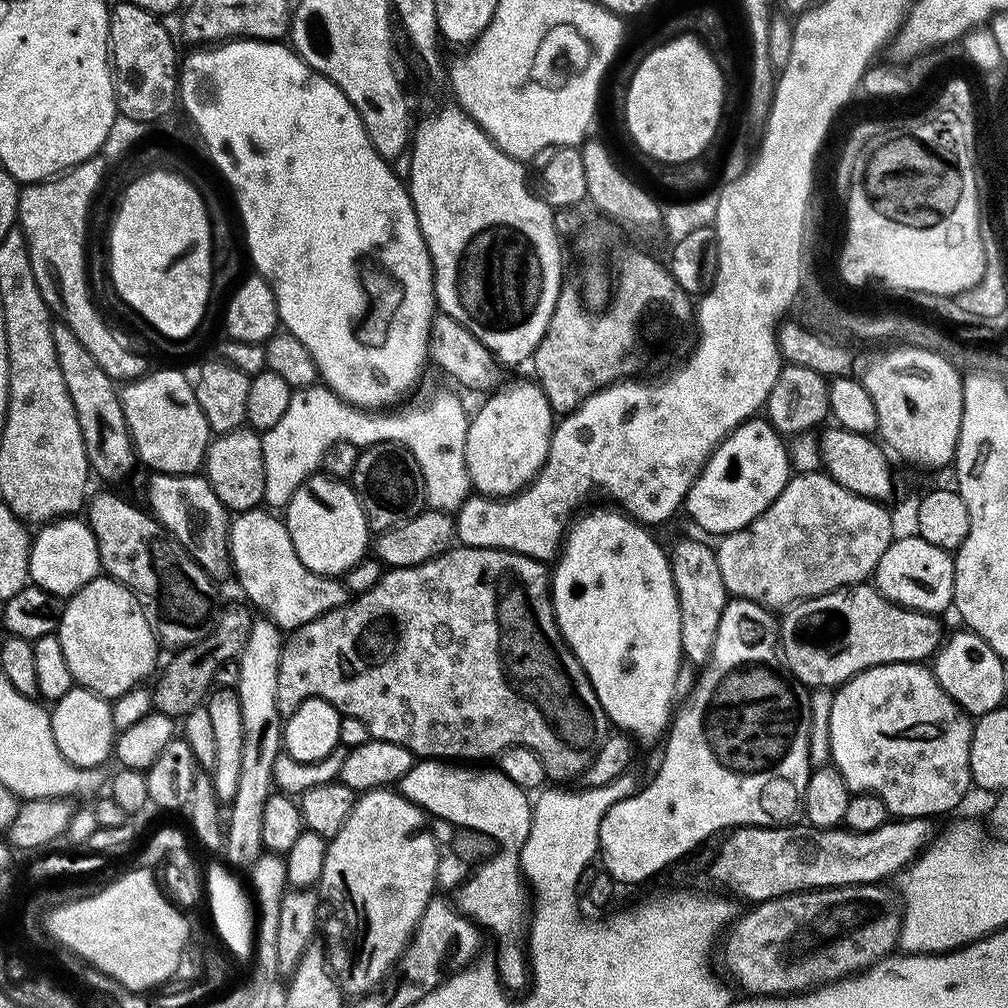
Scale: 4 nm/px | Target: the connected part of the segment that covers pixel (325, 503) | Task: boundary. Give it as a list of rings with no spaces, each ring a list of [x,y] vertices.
[[[327,474],[311,476],[294,490],[294,498],[290,498],[286,509],[286,523],[298,558],[320,576],[343,577],[359,560],[365,559],[364,551],[370,548],[370,529],[356,491],[351,483]]]

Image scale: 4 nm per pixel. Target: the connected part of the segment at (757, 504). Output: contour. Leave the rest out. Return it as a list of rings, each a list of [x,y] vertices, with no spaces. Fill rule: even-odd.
[[[753,418],[740,424],[728,435],[720,445],[712,451],[712,456],[706,462],[706,466],[700,471],[700,476],[694,482],[694,486],[688,491],[686,512],[692,515],[692,520],[704,532],[713,532],[716,538],[726,535],[728,532],[742,530],[758,514],[782,494],[782,490],[790,479],[790,448],[785,437],[777,432],[767,419]]]

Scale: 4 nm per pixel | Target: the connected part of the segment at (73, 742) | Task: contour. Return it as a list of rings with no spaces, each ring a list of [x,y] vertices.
[[[74,686],[51,705],[52,729],[54,742],[58,742],[58,750],[62,750],[62,758],[79,768],[98,768],[107,765],[107,760],[114,752],[114,741],[118,729],[112,721],[112,705],[97,692],[88,688]]]

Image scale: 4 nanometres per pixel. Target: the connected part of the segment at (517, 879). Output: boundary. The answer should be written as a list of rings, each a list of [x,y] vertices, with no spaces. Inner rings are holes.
[[[424,758],[417,761],[398,781],[398,791],[431,817],[436,816],[459,829],[478,830],[496,841],[497,852],[475,867],[475,873],[461,884],[460,893],[454,896],[454,904],[473,924],[484,930],[489,928],[496,935],[494,963],[500,983],[509,993],[520,994],[530,984],[526,947],[530,923],[530,888],[520,870],[520,854],[532,825],[532,800],[525,789],[516,786],[498,768],[468,768],[471,767]]]

